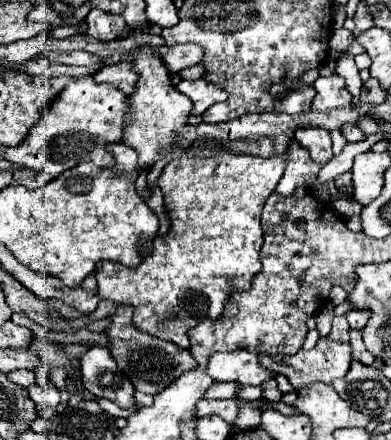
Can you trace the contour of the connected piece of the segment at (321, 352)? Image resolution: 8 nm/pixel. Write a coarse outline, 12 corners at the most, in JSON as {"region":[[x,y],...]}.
{"region":[[321,337],[283,363],[259,355],[263,367],[295,389],[331,383],[349,371],[349,343]]}

